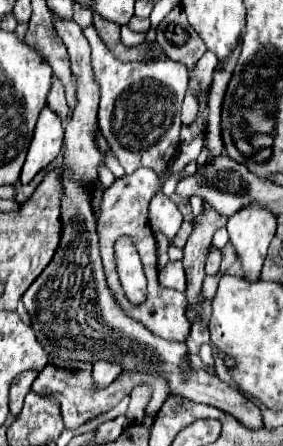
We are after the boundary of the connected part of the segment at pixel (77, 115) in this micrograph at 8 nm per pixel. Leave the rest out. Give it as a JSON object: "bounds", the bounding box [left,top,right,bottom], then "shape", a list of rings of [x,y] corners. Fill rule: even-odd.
{"bounds":[22,19,262,429],"shape":[[[54,19],[54,27],[60,39],[68,47],[72,77],[76,85],[76,107],[72,109],[72,119],[66,125],[64,135],[64,165],[62,165],[62,203],[60,203],[60,223],[62,235],[56,255],[52,263],[42,271],[42,275],[28,287],[22,297],[24,307],[30,313],[32,329],[36,331],[38,343],[44,351],[58,359],[70,361],[86,361],[96,363],[100,359],[108,359],[122,367],[122,373],[142,371],[148,375],[164,377],[170,393],[184,395],[186,399],[206,403],[218,407],[230,415],[234,415],[242,425],[250,429],[262,429],[262,413],[260,409],[238,389],[226,385],[214,375],[208,375],[204,369],[194,369],[188,361],[186,369],[182,367],[184,357],[188,357],[188,347],[184,343],[164,341],[152,335],[142,323],[126,317],[116,305],[112,293],[108,291],[102,261],[98,253],[98,231],[96,231],[96,215],[92,207],[92,187],[98,183],[98,167],[102,161],[102,153],[96,147],[98,135],[98,85],[92,77],[90,67],[90,47],[84,39],[82,27],[74,21],[58,21]]]}

